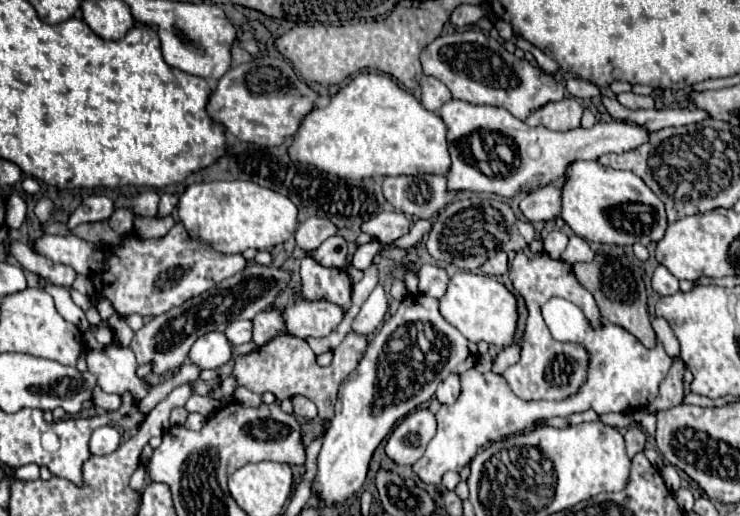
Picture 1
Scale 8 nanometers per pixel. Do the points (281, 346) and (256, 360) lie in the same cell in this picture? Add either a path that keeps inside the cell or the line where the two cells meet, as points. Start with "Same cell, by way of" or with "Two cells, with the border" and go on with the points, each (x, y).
Same cell, by way of (269, 351)

